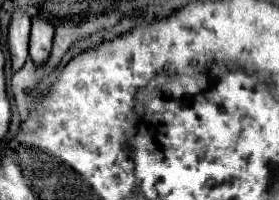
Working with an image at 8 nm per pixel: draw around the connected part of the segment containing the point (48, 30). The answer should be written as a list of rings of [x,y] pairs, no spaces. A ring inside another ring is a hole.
[[[43,16],[31,18],[31,38],[29,38],[29,56],[33,62],[45,62],[51,52],[53,42],[53,24],[47,22]]]

